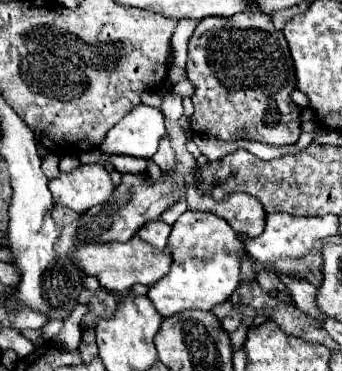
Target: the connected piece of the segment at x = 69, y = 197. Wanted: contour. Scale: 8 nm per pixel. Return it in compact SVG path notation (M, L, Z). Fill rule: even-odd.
M100 163L80 165L72 173L60 173L48 183L54 203L68 207L76 213L84 213L96 205L110 201L114 183L110 173Z

